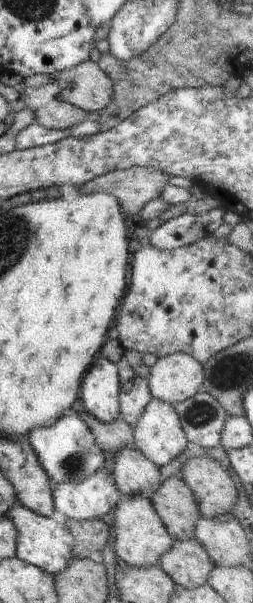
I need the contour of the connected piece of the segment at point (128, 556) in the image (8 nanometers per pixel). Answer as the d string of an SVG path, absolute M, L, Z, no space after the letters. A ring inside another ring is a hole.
M123 494L119 504L115 505L113 512L115 522L115 554L133 568L159 567L159 558L171 550L174 538L167 532L159 514L153 508L150 498L140 494Z

